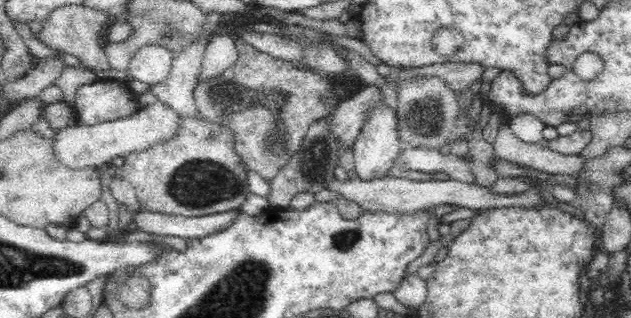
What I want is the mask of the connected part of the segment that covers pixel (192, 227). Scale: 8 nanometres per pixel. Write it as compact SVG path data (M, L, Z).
M241 205L229 211L201 215L199 217L170 216L143 210L132 216L140 231L155 235L173 235L175 237L200 238L226 230L243 214Z

